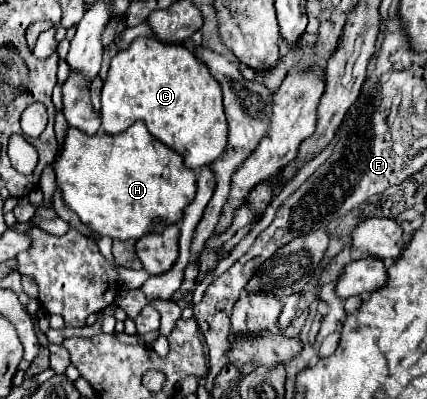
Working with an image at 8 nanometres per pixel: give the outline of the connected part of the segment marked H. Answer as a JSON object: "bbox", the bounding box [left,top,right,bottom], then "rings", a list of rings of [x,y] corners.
{"bbox":[54,121,194,239],"rings":[[[136,121],[128,131],[118,135],[86,135],[76,127],[68,127],[64,145],[54,161],[56,183],[62,191],[66,207],[70,207],[84,225],[88,225],[98,235],[112,239],[140,239],[154,229],[154,219],[160,217],[162,223],[178,223],[182,219],[184,207],[194,199],[194,171],[184,167],[182,157],[176,151],[154,139],[146,129],[146,123]]]}

